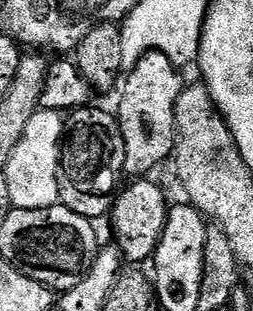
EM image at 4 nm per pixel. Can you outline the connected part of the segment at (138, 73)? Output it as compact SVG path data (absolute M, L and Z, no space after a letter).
M147 51L144 56L132 66L124 75L120 83L121 103L115 109L117 123L121 126L123 140L125 141L125 174L129 176L149 176L156 166L161 166L165 161L170 161L175 150L175 104L179 100L183 89L181 82L182 71L167 60L161 52Z

